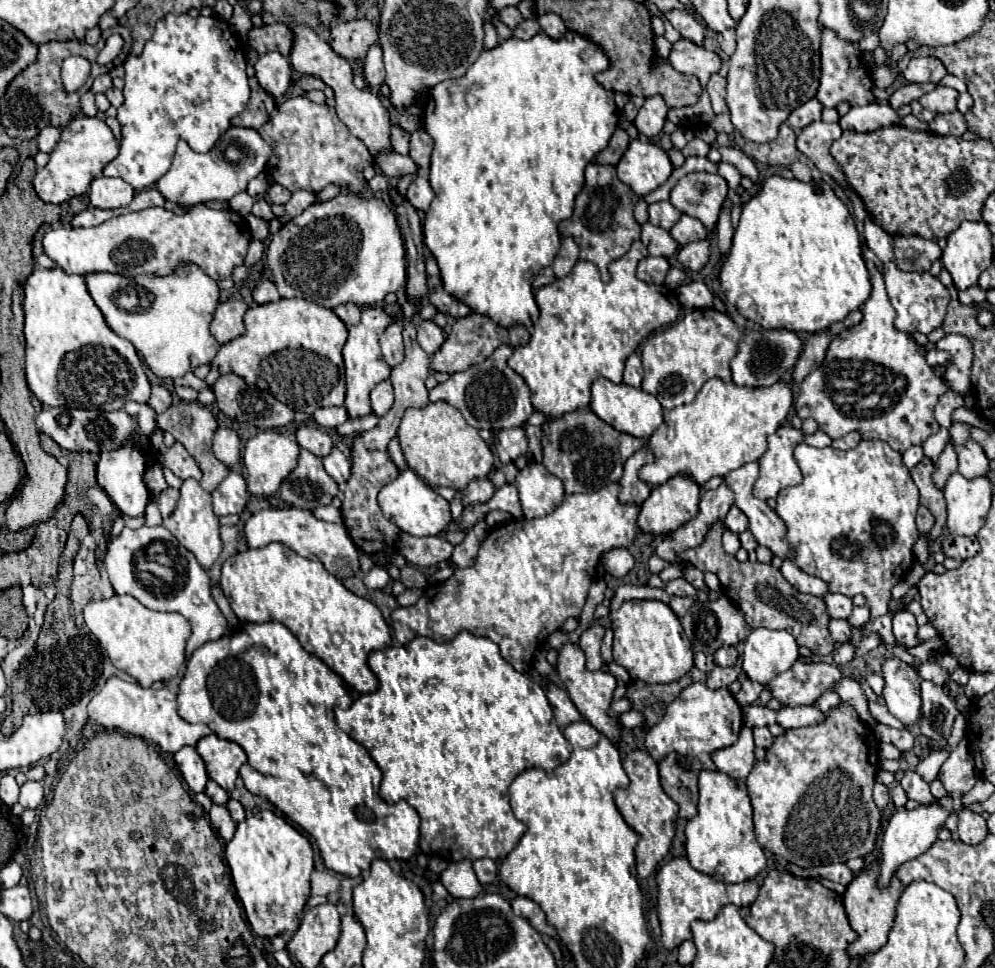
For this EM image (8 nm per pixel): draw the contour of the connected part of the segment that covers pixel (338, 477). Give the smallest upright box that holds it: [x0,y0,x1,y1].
[323,448,351,482]

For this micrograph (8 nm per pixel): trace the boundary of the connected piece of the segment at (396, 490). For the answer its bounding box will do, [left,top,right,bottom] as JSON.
[379,436,451,536]

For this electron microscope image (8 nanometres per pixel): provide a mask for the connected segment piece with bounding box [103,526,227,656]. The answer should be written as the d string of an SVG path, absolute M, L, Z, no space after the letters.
M125 526L117 538L109 540L103 564L117 594L131 594L151 610L179 612L191 622L193 632L186 644L187 656L205 642L219 640L225 634L227 622L211 598L207 572L201 568L197 558L183 548L171 532L167 532L167 528L143 526L133 530Z

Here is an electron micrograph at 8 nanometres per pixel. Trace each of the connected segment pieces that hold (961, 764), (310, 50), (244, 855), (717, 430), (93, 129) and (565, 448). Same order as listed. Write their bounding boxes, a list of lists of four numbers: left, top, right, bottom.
[[939,740,977,798],[289,24,391,156],[225,810,311,938],[639,378,791,488],[33,116,119,204],[543,410,645,492]]

